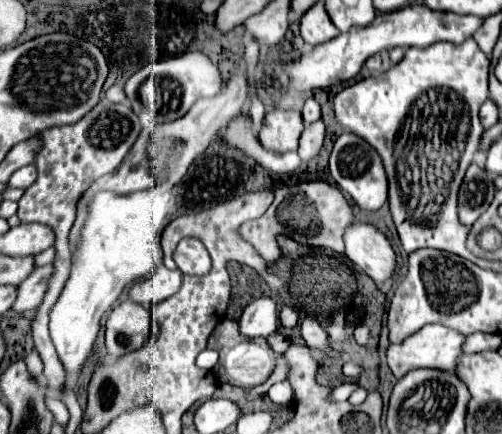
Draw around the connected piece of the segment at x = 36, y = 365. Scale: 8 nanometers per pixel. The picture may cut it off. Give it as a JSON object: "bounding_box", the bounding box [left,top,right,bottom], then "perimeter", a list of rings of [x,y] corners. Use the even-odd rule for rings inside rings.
{"bounding_box":[26,351,42,379],"perimeter":[[[32,351],[30,355],[26,355],[26,365],[28,365],[28,371],[32,373],[32,377],[34,379],[40,379],[42,377],[42,361],[40,361],[40,357],[38,357],[38,353],[36,351]]]}

